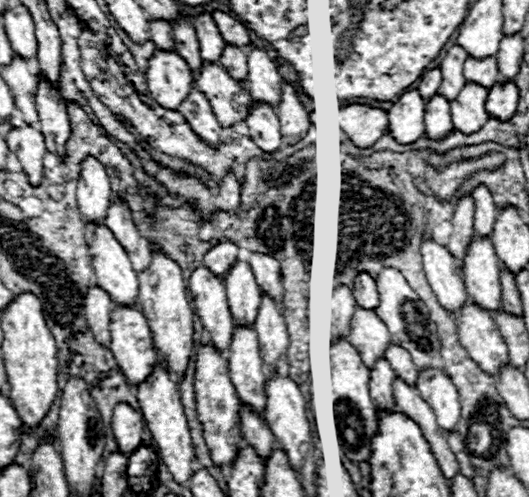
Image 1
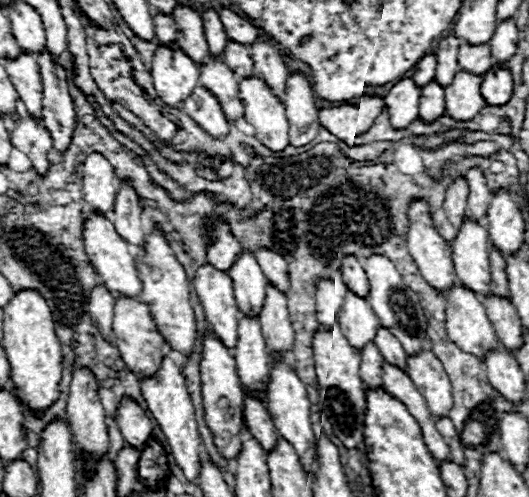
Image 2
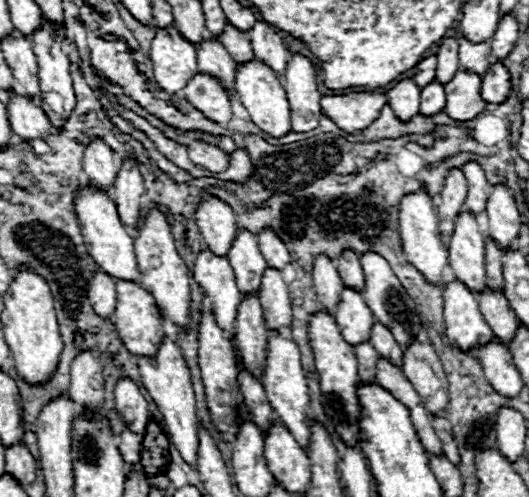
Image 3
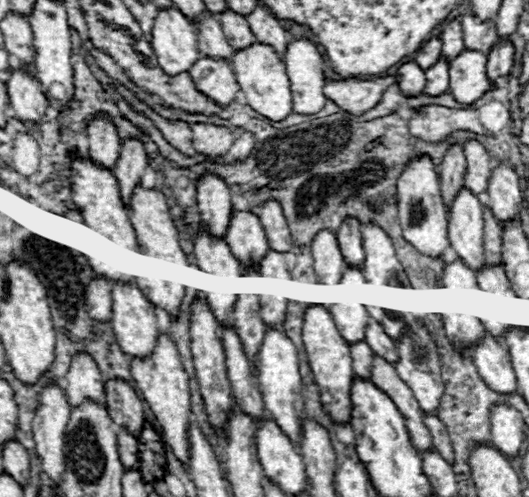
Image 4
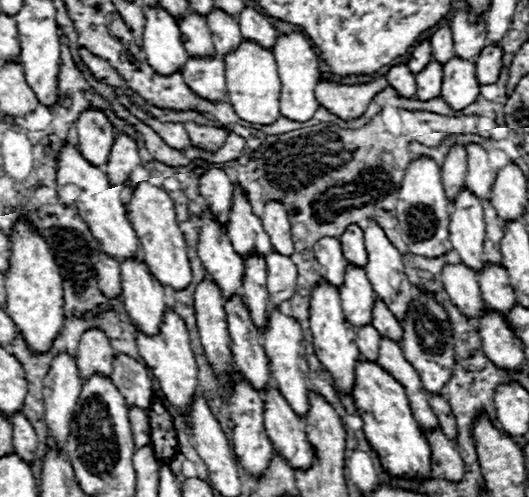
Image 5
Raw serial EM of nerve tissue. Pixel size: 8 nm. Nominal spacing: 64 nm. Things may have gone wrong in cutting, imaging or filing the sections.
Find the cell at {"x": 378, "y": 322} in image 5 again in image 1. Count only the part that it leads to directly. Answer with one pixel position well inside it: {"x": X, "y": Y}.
{"x": 403, "y": 365}

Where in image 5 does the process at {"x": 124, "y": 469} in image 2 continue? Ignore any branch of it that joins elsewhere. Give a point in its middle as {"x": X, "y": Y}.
{"x": 139, "y": 420}

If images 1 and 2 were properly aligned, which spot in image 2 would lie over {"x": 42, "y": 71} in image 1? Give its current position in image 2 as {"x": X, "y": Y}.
{"x": 51, "y": 76}

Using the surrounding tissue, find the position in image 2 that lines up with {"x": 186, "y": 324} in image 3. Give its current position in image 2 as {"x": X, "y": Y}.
{"x": 185, "y": 330}

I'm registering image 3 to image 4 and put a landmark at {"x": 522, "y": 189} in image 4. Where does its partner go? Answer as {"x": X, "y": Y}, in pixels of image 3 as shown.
{"x": 519, "y": 201}

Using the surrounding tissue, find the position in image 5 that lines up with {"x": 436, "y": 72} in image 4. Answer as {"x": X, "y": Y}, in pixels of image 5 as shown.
{"x": 426, "y": 85}

